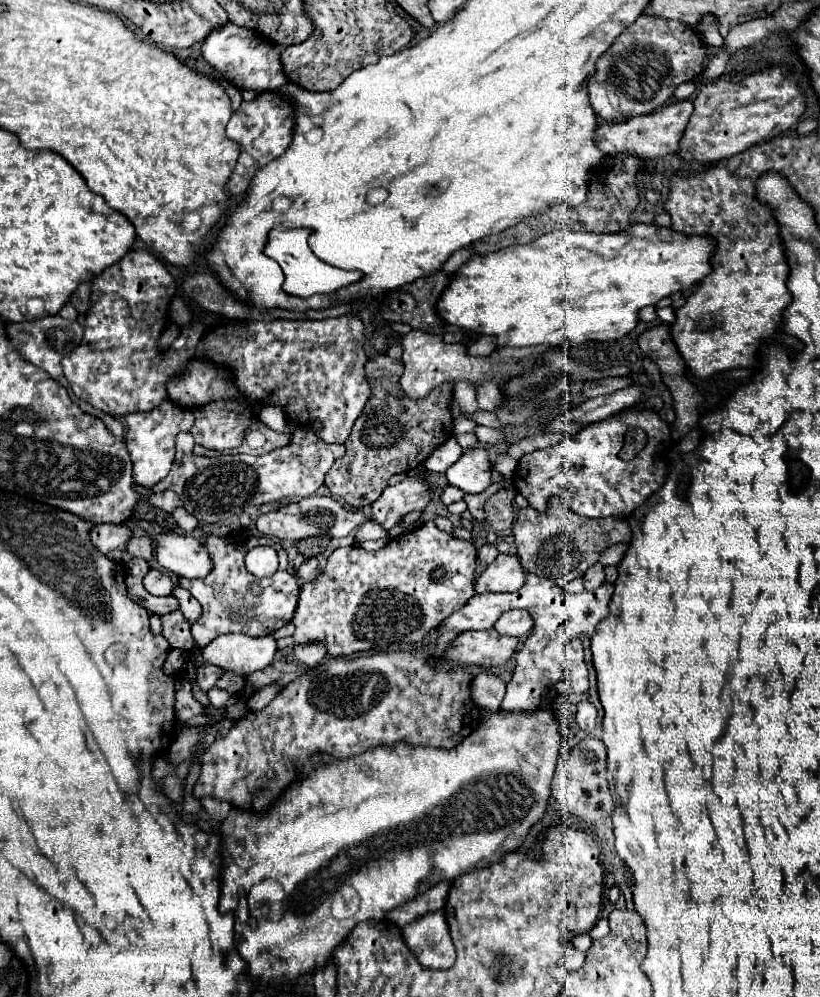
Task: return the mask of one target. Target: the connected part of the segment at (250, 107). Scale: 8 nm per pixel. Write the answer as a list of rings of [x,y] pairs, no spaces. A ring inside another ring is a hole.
[[[261,92],[255,100],[251,102],[241,102],[239,110],[233,112],[229,124],[227,124],[227,138],[237,142],[241,148],[237,166],[225,186],[225,192],[229,196],[241,198],[247,192],[247,184],[251,182],[253,174],[263,168],[267,162],[275,160],[281,156],[289,144],[291,144],[291,134],[295,126],[295,108],[291,102],[287,102],[283,96],[273,94],[273,92]]]

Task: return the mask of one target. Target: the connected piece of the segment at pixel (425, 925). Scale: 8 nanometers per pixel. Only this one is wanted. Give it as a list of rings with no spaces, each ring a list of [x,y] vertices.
[[[443,910],[425,914],[403,928],[403,940],[421,966],[447,970],[455,964],[455,946],[449,936]]]

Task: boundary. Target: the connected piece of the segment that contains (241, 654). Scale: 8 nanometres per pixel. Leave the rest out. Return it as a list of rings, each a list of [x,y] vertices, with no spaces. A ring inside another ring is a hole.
[[[225,634],[215,638],[205,650],[191,652],[189,660],[199,666],[211,662],[223,670],[231,670],[241,676],[249,676],[255,670],[263,670],[273,662],[277,652],[277,644],[273,636],[239,636],[239,634]]]

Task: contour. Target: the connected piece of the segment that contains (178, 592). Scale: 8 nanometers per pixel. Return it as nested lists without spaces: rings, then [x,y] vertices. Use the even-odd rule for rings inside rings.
[[[175,586],[171,596],[179,600],[179,610],[183,612],[187,622],[195,622],[201,616],[201,604],[197,604],[197,600],[187,590],[183,590],[181,586]]]

